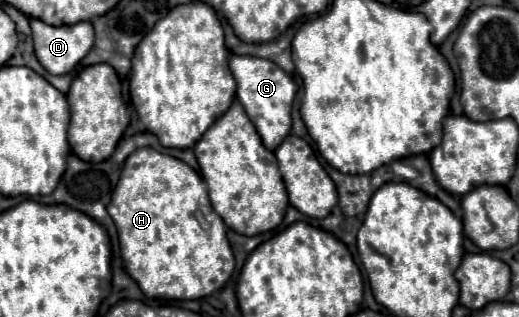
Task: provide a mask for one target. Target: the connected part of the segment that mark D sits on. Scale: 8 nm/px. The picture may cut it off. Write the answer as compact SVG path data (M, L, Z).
M31 19L35 55L51 75L65 75L93 47L93 25L79 21L75 25L53 27L41 19Z

